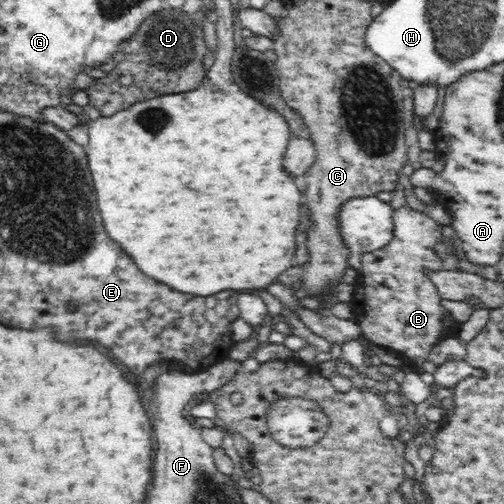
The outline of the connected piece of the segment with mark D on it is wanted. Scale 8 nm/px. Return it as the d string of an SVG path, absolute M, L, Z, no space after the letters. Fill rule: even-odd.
M166 6L143 20L138 30L122 42L111 59L117 66L105 77L93 79L94 84L86 89L88 104L100 110L102 117L107 117L138 101L190 92L200 87L206 74L202 61L208 54L204 42L202 24L196 24L181 8L174 10ZM124 73L133 76L133 87L122 84Z

